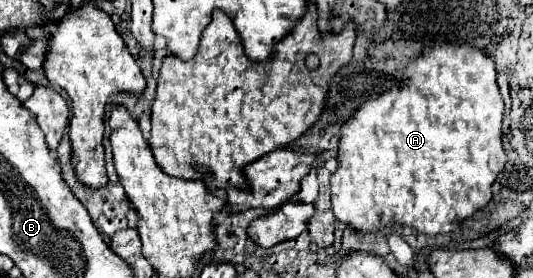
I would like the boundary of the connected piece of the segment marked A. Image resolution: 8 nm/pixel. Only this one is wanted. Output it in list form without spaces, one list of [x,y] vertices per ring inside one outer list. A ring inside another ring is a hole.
[[[445,42],[434,45],[432,49],[426,49],[416,61],[408,65],[404,73],[404,85],[400,89],[390,89],[376,99],[368,99],[356,109],[354,117],[344,123],[340,149],[338,149],[338,169],[332,173],[332,179],[330,179],[334,217],[358,233],[386,231],[390,229],[390,225],[408,225],[410,229],[414,229],[414,233],[422,233],[422,235],[452,233],[456,227],[460,227],[462,221],[478,213],[492,199],[490,187],[496,181],[498,173],[504,169],[508,159],[502,147],[502,117],[504,117],[504,103],[496,85],[496,69],[494,69],[494,63],[482,51],[470,45],[458,44],[458,42]]]

